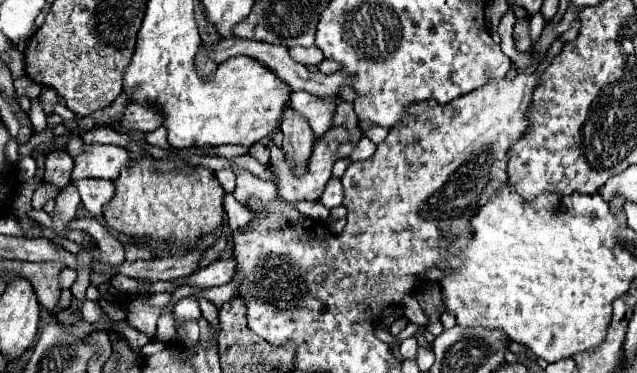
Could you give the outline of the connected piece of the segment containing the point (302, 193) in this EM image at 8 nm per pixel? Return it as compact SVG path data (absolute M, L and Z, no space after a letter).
M328 129L320 139L314 143L314 151L308 163L308 171L300 177L294 177L290 173L290 165L286 161L276 165L268 165L270 171L278 175L278 191L280 197L286 201L318 201L324 193L324 187L328 179L332 177L332 165L334 165L334 153L340 147L340 143L346 143L348 131Z

